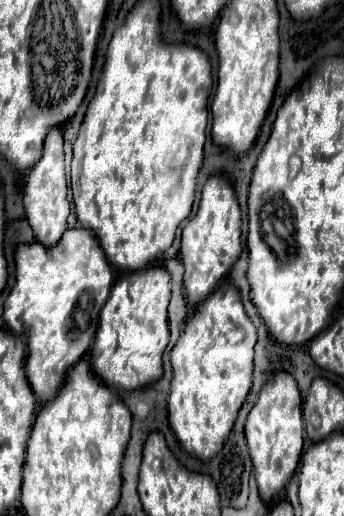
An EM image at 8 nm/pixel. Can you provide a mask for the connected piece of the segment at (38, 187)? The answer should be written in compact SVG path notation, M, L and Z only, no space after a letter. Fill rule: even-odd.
M53 128L47 134L43 156L35 168L31 168L27 182L25 182L25 196L23 206L27 212L27 220L35 232L35 240L43 246L55 246L63 232L67 230L67 216L69 216L69 202L67 202L67 184L65 184L65 168L63 168L63 136L61 130Z

